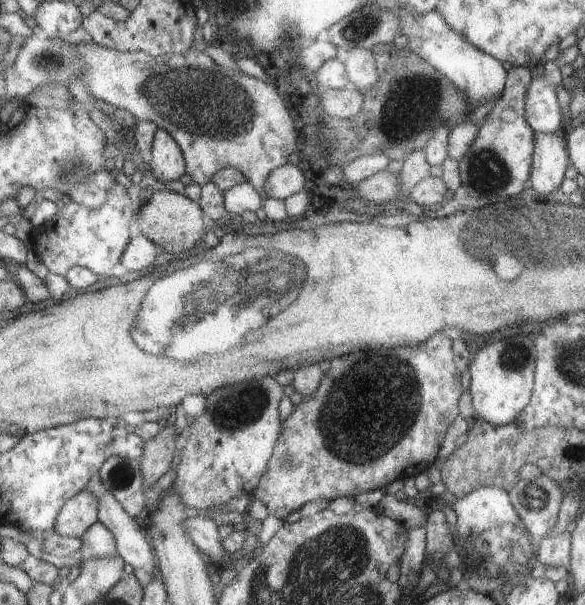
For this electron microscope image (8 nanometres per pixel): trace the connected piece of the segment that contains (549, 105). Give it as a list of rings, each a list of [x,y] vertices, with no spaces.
[[[555,61],[543,65],[543,75],[531,79],[525,97],[525,119],[535,135],[563,135],[567,127],[561,117],[555,87],[561,83],[561,67]]]

